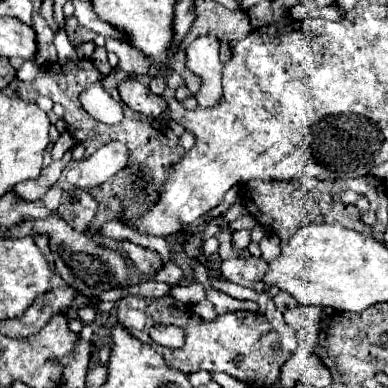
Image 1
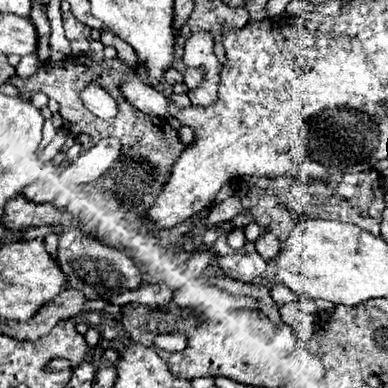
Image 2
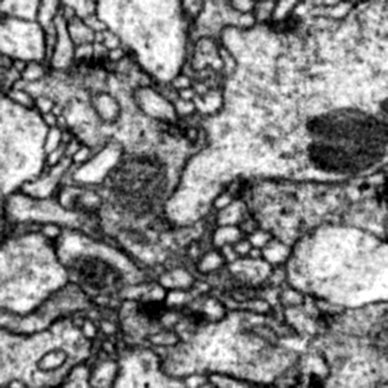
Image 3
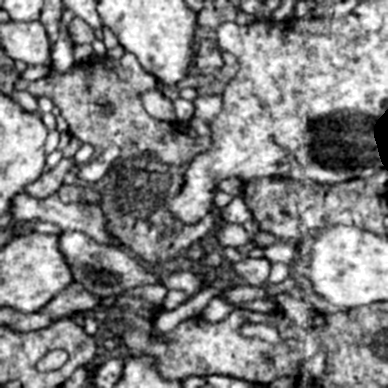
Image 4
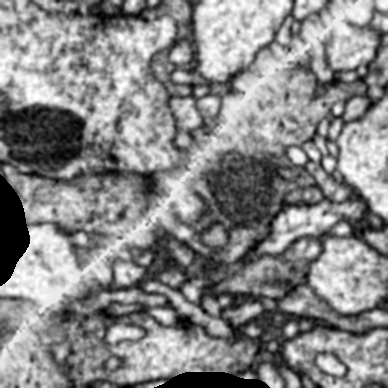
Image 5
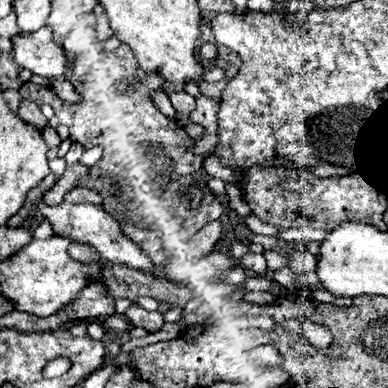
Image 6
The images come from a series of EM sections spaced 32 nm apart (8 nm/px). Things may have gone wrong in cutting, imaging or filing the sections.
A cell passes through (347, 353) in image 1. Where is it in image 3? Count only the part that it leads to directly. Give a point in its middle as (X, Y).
(368, 346)

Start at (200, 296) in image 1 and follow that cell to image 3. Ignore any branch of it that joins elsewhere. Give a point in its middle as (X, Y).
(176, 299)

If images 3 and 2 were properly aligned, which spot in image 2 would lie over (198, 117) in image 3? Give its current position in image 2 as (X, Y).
(193, 113)

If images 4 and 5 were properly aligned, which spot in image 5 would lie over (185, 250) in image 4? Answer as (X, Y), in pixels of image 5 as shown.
(198, 254)

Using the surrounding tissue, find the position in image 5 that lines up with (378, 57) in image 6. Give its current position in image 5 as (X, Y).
(10, 60)

